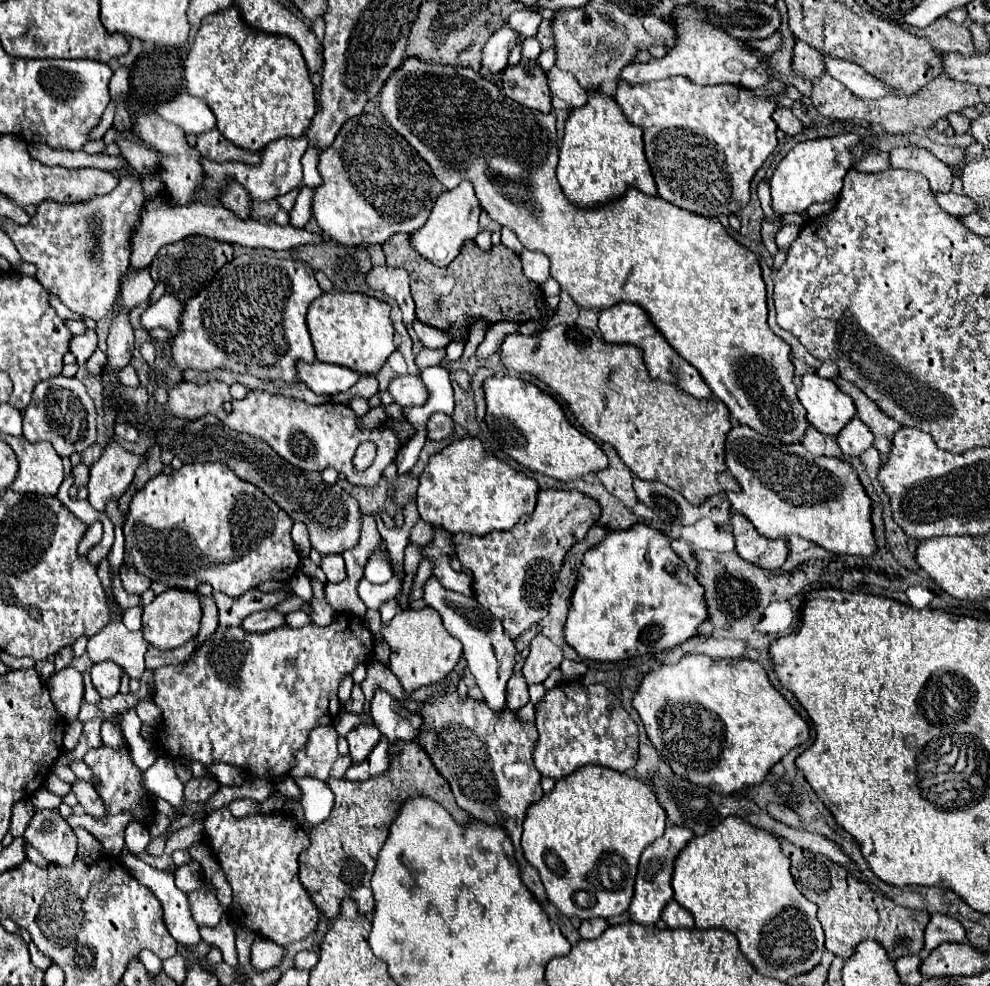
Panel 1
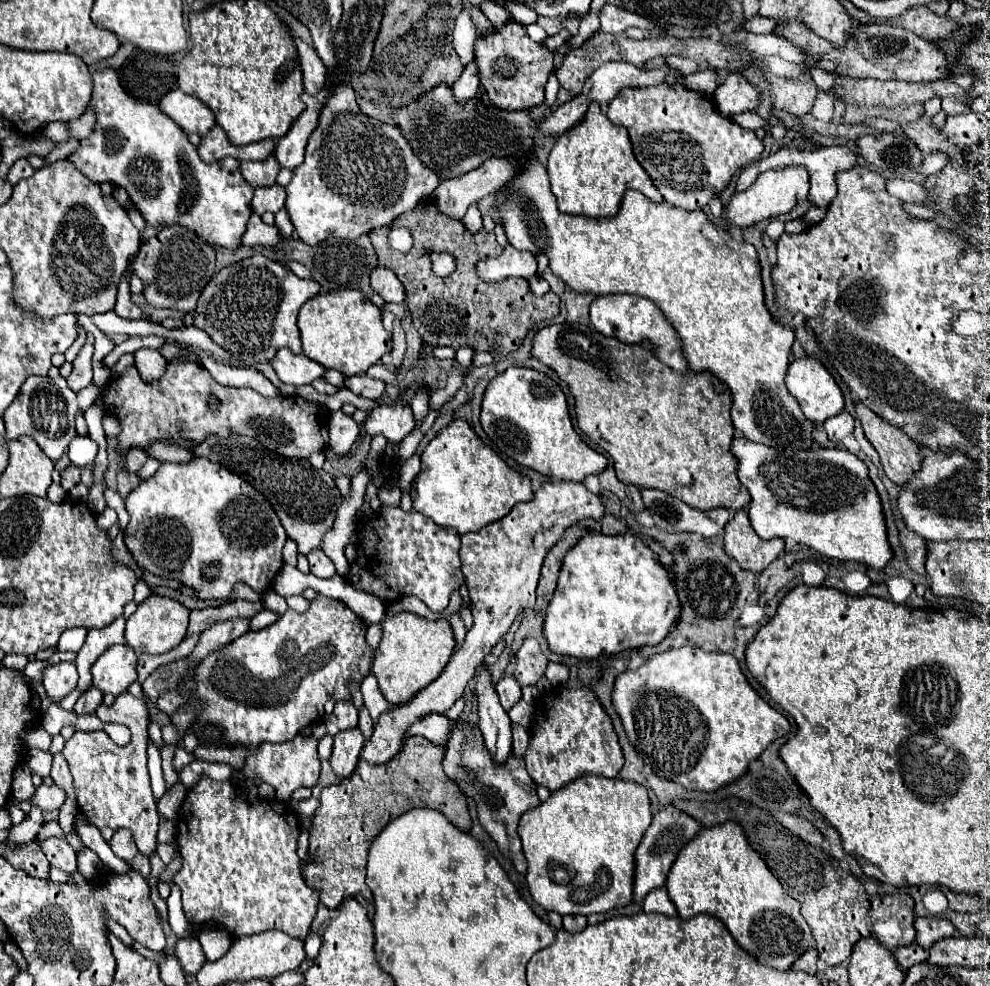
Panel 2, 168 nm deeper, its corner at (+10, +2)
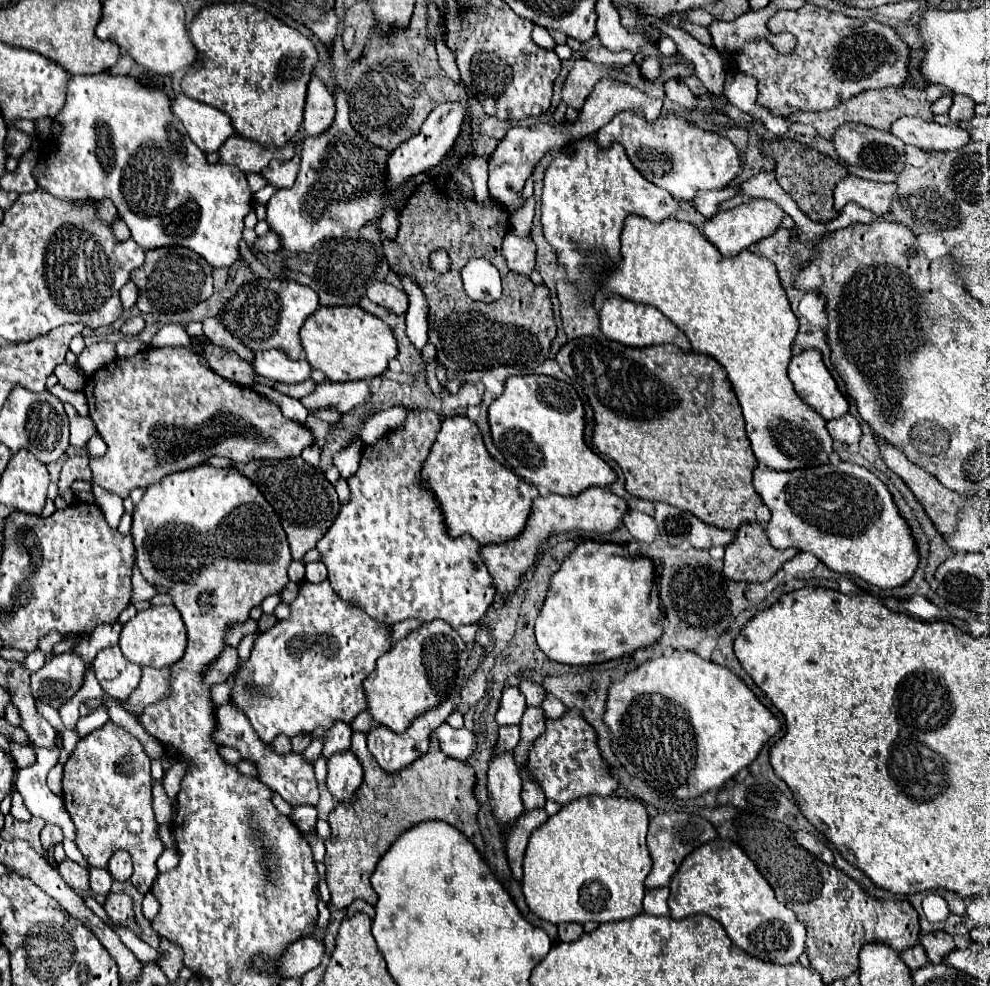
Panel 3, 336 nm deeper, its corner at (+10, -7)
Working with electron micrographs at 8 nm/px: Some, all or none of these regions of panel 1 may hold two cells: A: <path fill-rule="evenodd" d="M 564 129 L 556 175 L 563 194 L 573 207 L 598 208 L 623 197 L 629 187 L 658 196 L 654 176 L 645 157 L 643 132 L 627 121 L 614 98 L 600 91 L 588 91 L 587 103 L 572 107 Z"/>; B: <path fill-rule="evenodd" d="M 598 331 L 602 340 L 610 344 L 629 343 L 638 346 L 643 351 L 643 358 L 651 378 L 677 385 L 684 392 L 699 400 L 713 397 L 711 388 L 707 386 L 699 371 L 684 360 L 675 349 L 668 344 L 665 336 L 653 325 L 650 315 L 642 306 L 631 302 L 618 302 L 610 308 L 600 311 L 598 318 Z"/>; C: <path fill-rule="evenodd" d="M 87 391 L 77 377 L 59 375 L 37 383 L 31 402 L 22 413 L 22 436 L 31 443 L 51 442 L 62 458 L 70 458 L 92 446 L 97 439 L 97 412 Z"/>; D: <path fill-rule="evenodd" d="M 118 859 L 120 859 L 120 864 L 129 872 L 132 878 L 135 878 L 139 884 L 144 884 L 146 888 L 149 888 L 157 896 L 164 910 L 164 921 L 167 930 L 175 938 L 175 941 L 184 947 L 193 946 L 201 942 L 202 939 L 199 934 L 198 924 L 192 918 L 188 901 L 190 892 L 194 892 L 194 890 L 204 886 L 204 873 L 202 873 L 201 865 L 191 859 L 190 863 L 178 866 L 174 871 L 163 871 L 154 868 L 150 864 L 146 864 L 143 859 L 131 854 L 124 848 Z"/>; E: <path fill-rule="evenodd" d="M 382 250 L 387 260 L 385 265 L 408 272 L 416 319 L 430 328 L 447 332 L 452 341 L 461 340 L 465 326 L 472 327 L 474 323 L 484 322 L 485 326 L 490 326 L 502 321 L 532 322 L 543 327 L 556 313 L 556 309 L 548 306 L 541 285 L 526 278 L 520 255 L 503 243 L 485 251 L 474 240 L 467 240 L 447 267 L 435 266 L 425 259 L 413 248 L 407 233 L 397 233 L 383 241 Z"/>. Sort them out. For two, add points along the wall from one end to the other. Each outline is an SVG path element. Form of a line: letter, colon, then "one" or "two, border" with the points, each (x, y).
A: one
B: one
C: one
D: two, border (174, 871), (174, 884), (180, 891), (188, 894)
E: one

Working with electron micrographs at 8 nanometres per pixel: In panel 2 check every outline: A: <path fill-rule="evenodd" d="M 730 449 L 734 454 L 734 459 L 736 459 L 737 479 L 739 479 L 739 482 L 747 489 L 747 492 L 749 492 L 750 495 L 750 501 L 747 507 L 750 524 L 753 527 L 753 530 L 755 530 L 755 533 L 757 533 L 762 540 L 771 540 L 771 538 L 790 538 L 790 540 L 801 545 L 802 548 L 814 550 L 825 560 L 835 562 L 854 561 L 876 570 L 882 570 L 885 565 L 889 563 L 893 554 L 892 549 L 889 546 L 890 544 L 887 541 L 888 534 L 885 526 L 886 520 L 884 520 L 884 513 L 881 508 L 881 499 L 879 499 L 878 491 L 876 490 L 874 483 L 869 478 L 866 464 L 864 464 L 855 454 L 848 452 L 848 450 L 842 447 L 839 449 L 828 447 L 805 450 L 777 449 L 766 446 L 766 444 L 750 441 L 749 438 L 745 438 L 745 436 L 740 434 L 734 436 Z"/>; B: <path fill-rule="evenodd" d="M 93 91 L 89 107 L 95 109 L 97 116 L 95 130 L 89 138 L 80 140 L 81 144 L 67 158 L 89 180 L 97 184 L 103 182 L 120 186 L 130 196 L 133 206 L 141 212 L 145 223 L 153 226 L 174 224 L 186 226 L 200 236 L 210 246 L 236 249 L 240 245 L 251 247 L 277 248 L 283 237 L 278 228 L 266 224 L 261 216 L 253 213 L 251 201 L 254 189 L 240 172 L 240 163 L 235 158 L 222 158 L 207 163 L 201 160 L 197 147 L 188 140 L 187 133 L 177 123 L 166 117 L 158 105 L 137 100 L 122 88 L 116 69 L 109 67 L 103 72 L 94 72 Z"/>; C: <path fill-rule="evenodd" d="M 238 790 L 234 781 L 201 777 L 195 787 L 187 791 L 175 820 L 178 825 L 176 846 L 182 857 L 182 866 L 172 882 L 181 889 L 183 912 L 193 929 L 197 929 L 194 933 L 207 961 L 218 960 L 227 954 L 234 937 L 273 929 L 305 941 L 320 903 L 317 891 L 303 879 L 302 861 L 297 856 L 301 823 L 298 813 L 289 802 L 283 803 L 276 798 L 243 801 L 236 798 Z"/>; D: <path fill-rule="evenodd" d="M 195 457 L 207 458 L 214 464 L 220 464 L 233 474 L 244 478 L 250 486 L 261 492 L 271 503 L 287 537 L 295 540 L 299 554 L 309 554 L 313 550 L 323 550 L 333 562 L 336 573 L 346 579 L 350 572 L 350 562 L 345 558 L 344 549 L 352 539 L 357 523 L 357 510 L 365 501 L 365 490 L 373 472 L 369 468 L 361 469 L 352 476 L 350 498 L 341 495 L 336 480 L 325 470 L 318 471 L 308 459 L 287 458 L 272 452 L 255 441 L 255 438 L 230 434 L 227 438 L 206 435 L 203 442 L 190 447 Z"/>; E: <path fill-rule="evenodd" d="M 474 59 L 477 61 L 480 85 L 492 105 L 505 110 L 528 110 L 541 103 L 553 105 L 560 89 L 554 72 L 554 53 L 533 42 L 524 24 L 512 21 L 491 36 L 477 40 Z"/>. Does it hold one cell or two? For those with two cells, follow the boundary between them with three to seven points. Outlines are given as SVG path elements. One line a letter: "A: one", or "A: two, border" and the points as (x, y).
A: one
B: two, border (254, 213), (248, 218), (244, 231), (241, 234), (240, 241), (242, 243)
C: two, border (196, 928), (201, 924), (210, 922), (223, 927), (233, 937)
D: two, border (342, 498), (337, 506), (332, 527), (321, 538), (320, 549)
E: two, border (553, 71), (549, 74), (548, 82), (545, 85), (544, 101)

